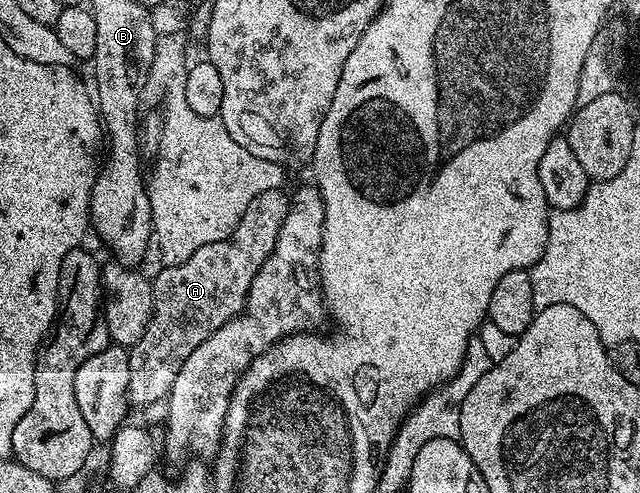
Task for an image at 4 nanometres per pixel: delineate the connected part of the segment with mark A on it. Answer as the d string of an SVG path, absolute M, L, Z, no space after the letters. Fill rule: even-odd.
M285 189L260 192L260 196L248 204L244 216L240 216L240 224L236 224L228 238L204 244L204 248L196 248L184 264L162 266L159 274L153 275L152 320L148 328L144 328L144 336L140 336L138 343L128 350L131 382L127 392L135 407L145 408L153 402L163 401L169 395L176 372L180 372L184 360L188 360L188 356L192 356L192 352L196 352L196 348L204 344L216 328L228 324L228 320L245 310L252 280L256 272L260 272L264 260L268 260L289 207L290 199Z

